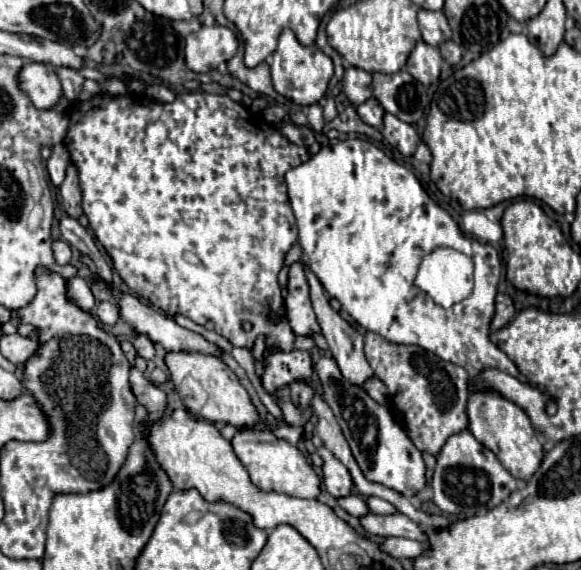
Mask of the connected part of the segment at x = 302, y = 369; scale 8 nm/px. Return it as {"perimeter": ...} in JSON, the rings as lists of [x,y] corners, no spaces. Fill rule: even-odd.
{"perimeter":[[[275,350],[265,360],[265,374],[261,378],[263,390],[273,394],[277,388],[289,384],[291,380],[309,380],[313,376],[313,360],[305,350],[279,352]]]}

